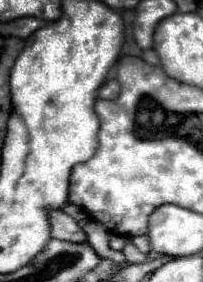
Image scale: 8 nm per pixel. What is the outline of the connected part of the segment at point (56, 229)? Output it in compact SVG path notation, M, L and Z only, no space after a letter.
M53 212L51 218L51 236L57 240L65 240L65 242L73 242L73 244L83 244L87 242L87 234L81 230L81 226L67 216L65 212Z

